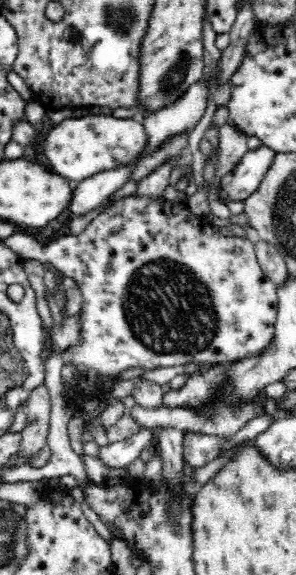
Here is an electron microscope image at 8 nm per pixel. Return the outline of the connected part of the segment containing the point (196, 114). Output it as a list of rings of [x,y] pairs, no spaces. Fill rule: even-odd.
[[[203,81],[197,82],[189,87],[184,96],[176,101],[177,103],[169,105],[153,115],[144,116],[142,124],[148,142],[142,155],[147,155],[153,149],[157,149],[169,135],[173,137],[183,131],[193,130],[205,113],[207,91],[209,91],[209,87],[205,86]]]

